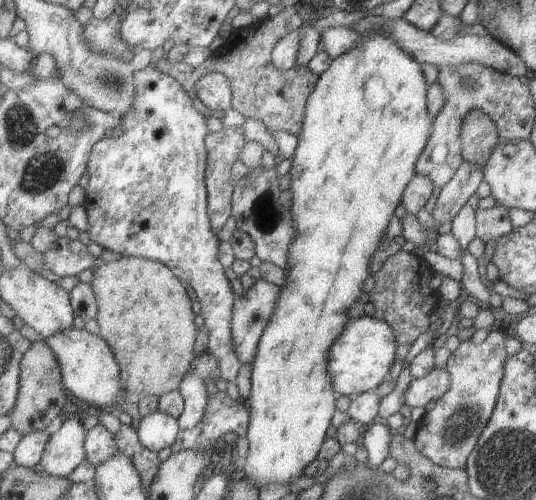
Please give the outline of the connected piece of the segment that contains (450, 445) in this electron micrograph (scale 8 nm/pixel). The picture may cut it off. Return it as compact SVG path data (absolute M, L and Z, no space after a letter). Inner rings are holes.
M506 328L489 331L480 344L472 341L461 343L450 353L445 369L449 376L449 387L424 411L416 422L415 435L412 437L415 449L434 464L447 469L464 469L465 460L475 447L478 436L490 418L502 380L504 361L509 357L505 351L505 340L508 337Z

